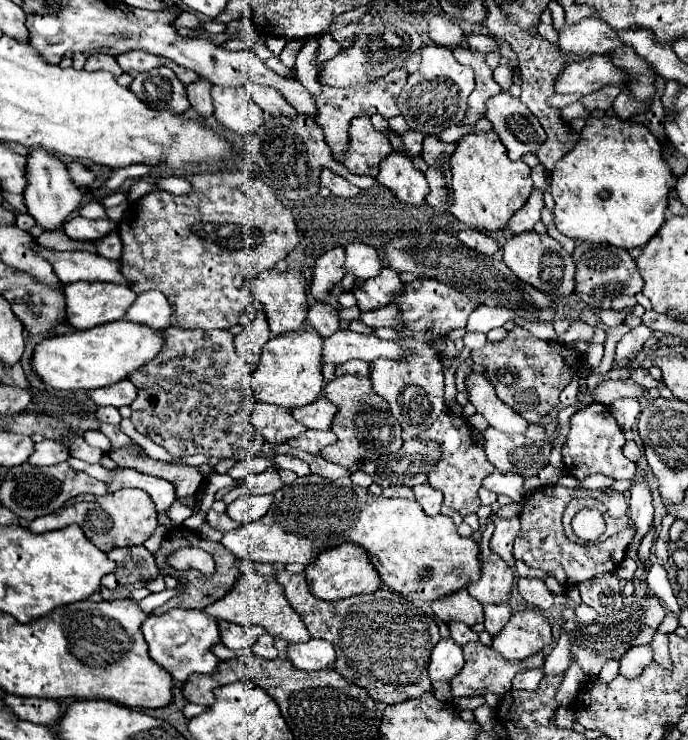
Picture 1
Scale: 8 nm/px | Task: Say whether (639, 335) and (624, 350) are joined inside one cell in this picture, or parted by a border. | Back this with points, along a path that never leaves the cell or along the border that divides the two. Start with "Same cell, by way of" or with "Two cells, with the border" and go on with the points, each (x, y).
Same cell, by way of (635, 344)

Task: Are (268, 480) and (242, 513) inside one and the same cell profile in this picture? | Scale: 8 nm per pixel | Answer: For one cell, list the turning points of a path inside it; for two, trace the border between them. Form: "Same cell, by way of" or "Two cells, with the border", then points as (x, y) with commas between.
Two cells, with the border (226, 504), (233, 503), (233, 501), (235, 501), (235, 499), (238, 499), (239, 497), (272, 494)

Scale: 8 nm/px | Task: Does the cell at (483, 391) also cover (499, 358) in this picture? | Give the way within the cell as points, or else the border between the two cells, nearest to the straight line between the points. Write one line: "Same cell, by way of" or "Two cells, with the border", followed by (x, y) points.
Two cells, with the border (486, 375), (486, 378), (493, 384), (497, 397), (503, 403), (509, 405), (513, 411), (521, 415), (521, 417), (524, 417), (530, 424)

